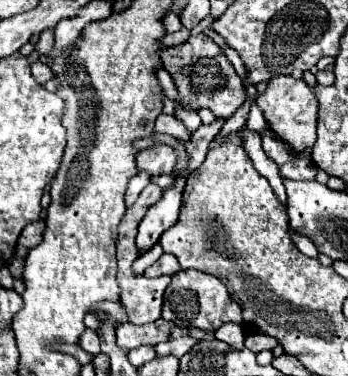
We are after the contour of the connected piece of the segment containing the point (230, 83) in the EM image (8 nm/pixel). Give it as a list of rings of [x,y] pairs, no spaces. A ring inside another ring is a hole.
[[[199,33],[195,37],[189,37],[183,45],[167,47],[159,51],[163,69],[171,73],[175,89],[179,93],[179,101],[191,107],[191,111],[199,111],[203,107],[211,109],[215,117],[229,119],[235,115],[235,111],[245,103],[245,87],[241,79],[237,77],[233,65],[225,57],[223,49],[205,33]]]

